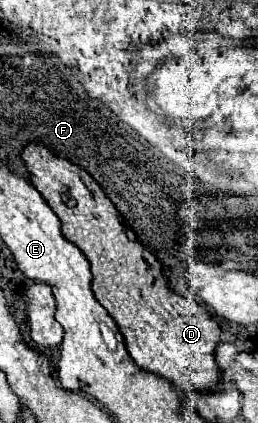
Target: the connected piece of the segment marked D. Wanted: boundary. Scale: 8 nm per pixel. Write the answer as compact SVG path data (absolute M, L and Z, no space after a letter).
M27 144L21 158L31 184L61 220L65 240L75 244L89 260L93 294L117 322L135 364L173 384L189 382L197 390L217 386L221 374L213 350L221 342L219 324L195 298L183 298L167 286L161 262L125 226L123 216L93 176L41 144Z

